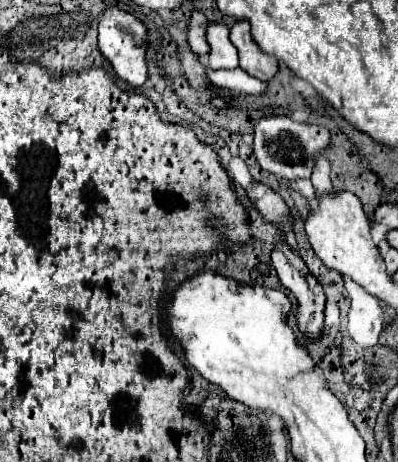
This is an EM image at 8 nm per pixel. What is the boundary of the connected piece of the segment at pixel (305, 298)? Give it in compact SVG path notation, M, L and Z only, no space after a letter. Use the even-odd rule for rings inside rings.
M278 238L278 244L274 246L272 254L272 266L278 272L280 282L298 298L298 328L304 336L314 336L318 338L322 334L322 322L324 322L324 288L322 284L316 280L316 276L308 270L308 266L304 264L304 260L292 250L292 246L286 246L286 242L282 242L282 238Z

